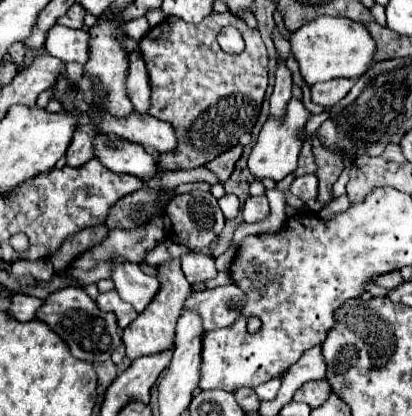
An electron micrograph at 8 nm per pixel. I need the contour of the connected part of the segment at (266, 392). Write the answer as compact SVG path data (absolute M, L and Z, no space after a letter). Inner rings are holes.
M284 374L276 376L274 380L270 380L270 382L266 382L266 384L260 384L260 386L256 388L256 394L260 396L260 400L274 400L276 394L278 394L280 380L282 380L282 378L284 378Z

